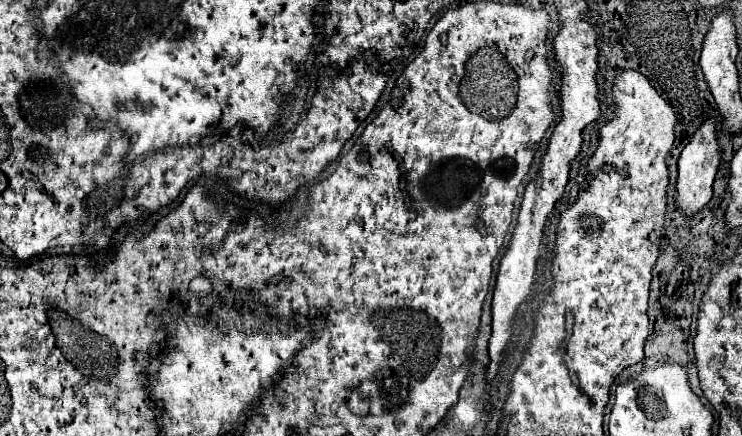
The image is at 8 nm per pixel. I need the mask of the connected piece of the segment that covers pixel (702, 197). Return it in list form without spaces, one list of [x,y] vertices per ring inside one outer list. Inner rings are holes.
[[[709,119],[705,121],[691,143],[683,149],[679,157],[679,179],[677,179],[677,195],[675,195],[675,205],[685,217],[693,217],[697,211],[701,211],[711,195],[713,195],[713,181],[717,175],[719,167],[719,145],[717,145],[717,135],[715,135],[715,121]]]

